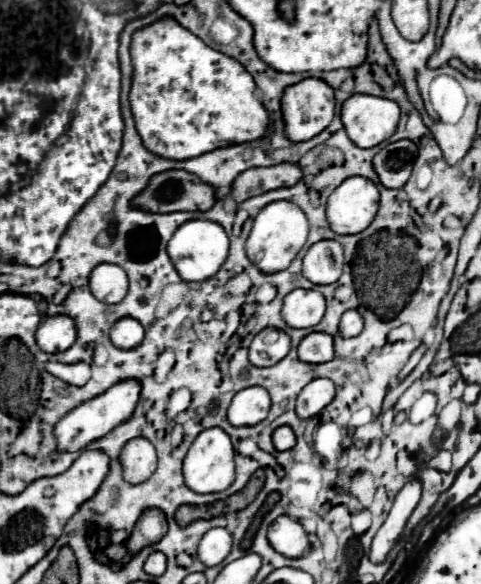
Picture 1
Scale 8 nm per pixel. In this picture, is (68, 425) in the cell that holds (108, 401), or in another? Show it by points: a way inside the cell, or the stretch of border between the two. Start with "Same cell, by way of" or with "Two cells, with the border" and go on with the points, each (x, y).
Same cell, by way of (89, 416)

